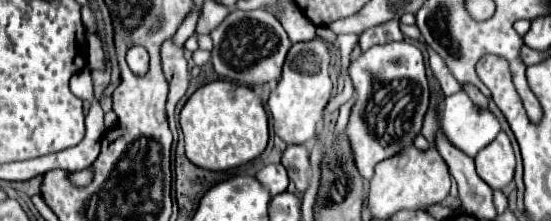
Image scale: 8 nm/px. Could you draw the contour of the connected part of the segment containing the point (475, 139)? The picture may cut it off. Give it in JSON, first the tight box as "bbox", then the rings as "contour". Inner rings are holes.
{"bbox":[441,90,499,158],"contour":[[[463,90],[445,98],[441,134],[467,156],[473,158],[481,148],[491,144],[499,130],[497,118],[487,110],[479,110]]]}

